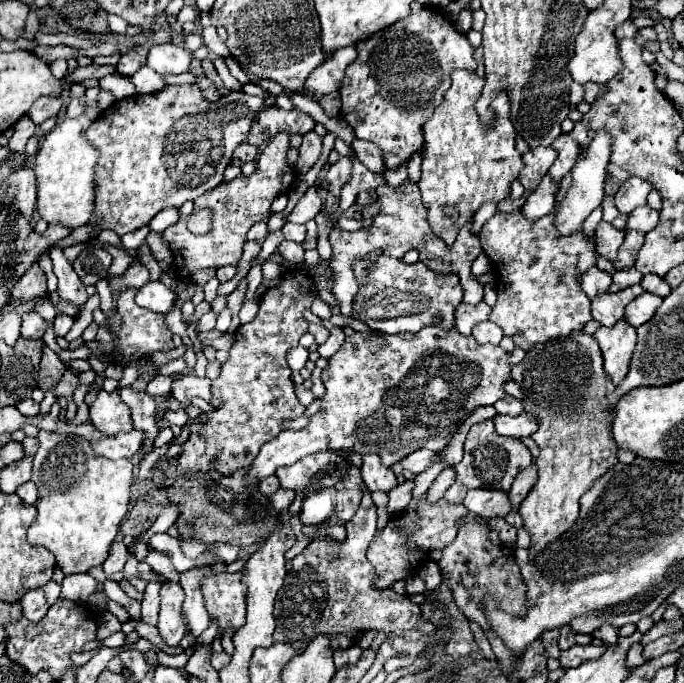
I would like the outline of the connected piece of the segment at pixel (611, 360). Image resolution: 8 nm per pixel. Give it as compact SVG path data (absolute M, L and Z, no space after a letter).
M620 319L612 327L600 327L594 333L594 339L602 349L606 373L610 375L612 383L618 385L626 377L630 355L636 347L636 329Z

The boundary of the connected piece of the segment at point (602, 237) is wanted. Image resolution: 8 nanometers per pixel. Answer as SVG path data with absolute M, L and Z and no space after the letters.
M600 221L598 227L596 227L596 231L594 231L594 235L596 235L596 239L598 239L598 247L596 247L598 255L614 263L614 259L618 257L618 247L620 247L622 241L624 241L624 231L614 229L614 227L612 227L610 223L606 223L606 221Z

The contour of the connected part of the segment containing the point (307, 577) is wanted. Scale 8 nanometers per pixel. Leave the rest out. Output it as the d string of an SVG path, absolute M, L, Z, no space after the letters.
M370 493L362 497L358 511L346 523L346 531L348 535L344 541L318 537L292 559L292 569L286 573L284 585L280 587L274 603L274 639L290 643L296 649L304 649L306 643L316 635L328 633L332 635L332 649L338 649L350 647L360 631L374 627L396 635L394 649L416 655L418 645L406 643L400 635L414 627L426 627L428 631L434 631L434 627L420 621L422 617L418 605L412 603L408 595L398 595L394 589L378 591L370 587L374 569L366 559L366 549L376 533L376 505L372 503Z

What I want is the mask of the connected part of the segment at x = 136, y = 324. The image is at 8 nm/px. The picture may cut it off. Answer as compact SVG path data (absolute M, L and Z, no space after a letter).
M124 289L118 293L118 313L122 317L122 325L116 331L116 339L114 339L114 351L120 349L120 355L124 361L132 361L132 357L150 357L156 351L172 351L176 349L176 345L172 343L172 333L164 323L164 315L162 313L154 313L154 311L146 311L144 307L138 307L134 303L138 289Z

